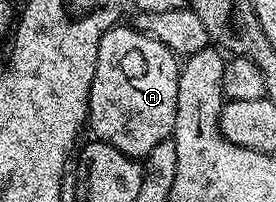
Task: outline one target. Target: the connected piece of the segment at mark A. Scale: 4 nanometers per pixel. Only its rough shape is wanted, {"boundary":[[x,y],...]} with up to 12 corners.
{"boundary":[[133,26],[97,46],[89,128],[146,158],[175,131],[180,57]]}

